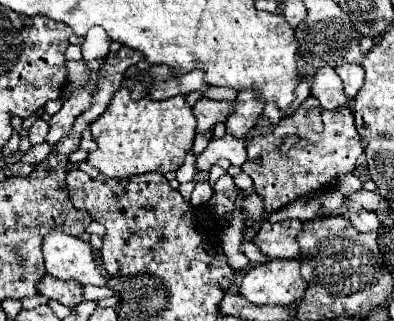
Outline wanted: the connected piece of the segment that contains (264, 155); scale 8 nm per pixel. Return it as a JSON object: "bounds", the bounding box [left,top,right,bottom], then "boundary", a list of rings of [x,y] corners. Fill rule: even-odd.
{"bounds":[242,96,362,214],"boundary":[[[308,96],[300,104],[300,108],[296,110],[294,116],[280,120],[280,124],[274,128],[274,132],[248,140],[248,146],[246,146],[248,160],[246,160],[246,164],[242,164],[242,170],[252,178],[254,190],[256,190],[256,194],[262,196],[264,210],[268,214],[280,210],[282,206],[286,206],[288,202],[292,202],[300,196],[330,188],[338,176],[354,172],[356,162],[362,156],[362,144],[360,144],[360,136],[356,132],[354,116],[352,116],[350,108],[346,108],[346,106],[340,106],[336,110],[320,108],[322,126],[324,126],[322,132],[314,132],[310,128],[308,112],[312,108],[318,108],[318,100],[314,96]],[[286,134],[300,136],[300,142],[294,148],[290,148],[288,152],[280,152],[280,142]]]}

